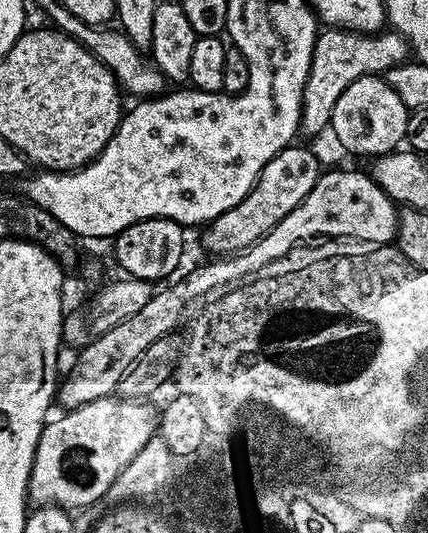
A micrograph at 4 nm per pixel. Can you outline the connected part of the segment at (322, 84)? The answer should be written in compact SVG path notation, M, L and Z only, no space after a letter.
M324 27L315 37L313 58L309 66L309 78L303 91L302 131L315 136L331 122L331 115L337 106L337 98L357 78L386 74L390 68L404 63L409 56L409 45L398 32L380 30L374 34L350 32L348 28Z

